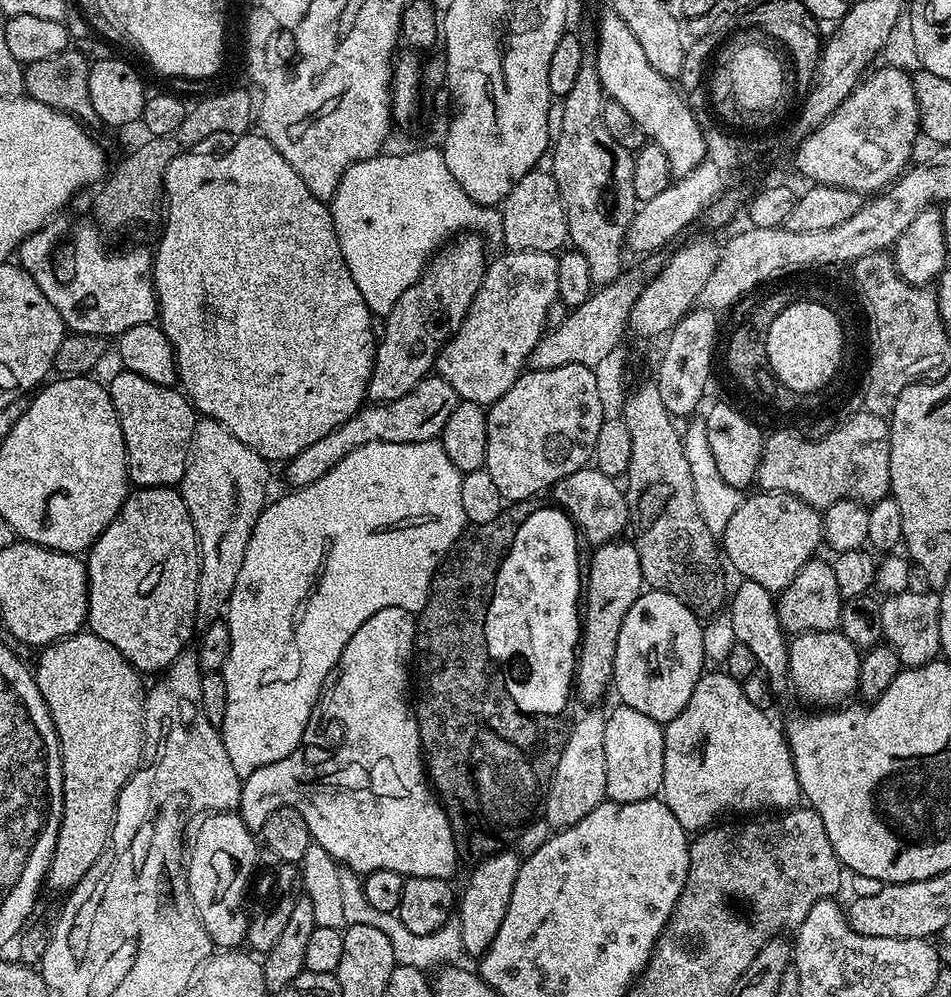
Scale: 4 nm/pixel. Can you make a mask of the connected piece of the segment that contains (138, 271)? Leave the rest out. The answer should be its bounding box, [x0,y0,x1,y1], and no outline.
[18,218,157,338]

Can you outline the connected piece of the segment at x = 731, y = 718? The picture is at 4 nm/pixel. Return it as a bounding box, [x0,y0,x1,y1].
[662,670,801,834]

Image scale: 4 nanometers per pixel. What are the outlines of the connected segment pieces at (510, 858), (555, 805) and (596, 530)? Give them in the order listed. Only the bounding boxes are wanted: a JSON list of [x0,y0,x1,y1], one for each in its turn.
[[458,851,521,958],[542,710,606,830],[550,466,630,546]]

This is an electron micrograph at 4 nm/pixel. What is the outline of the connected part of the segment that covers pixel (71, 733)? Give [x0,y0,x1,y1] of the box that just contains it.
[34,630,146,893]

